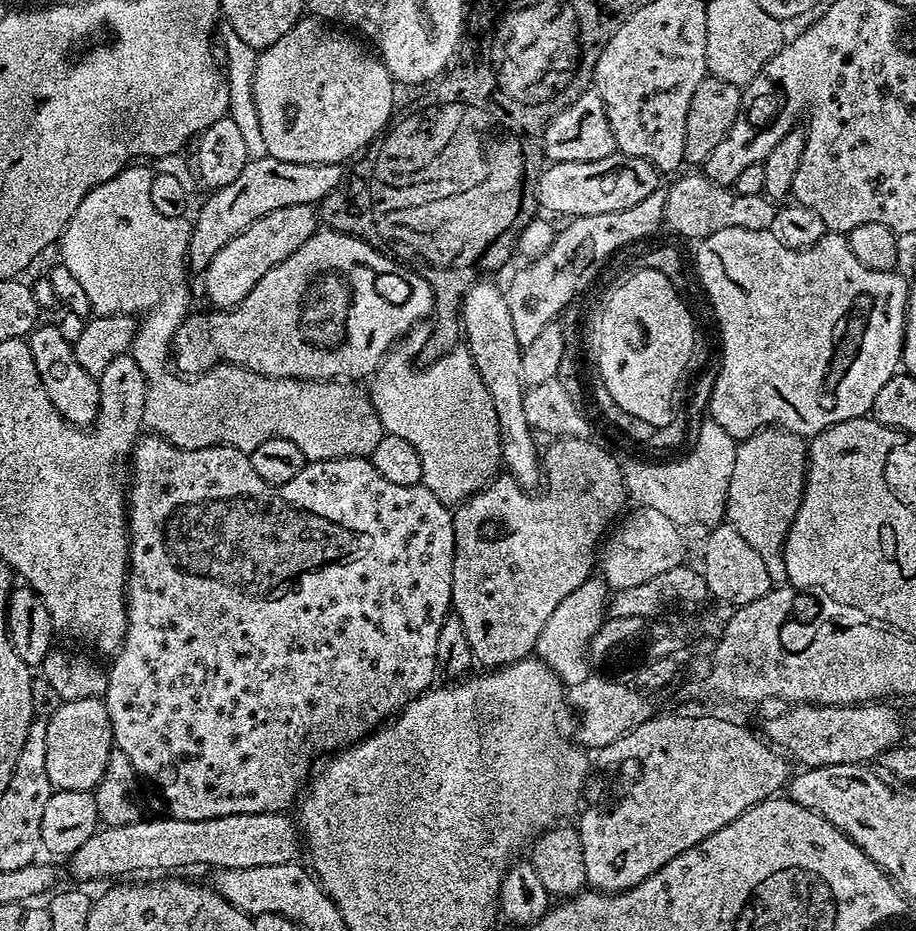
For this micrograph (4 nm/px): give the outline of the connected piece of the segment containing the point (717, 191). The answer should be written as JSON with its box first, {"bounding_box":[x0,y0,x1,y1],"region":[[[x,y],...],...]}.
{"bounding_box":[664,176,777,242],"region":[[[684,176],[666,188],[664,224],[691,242],[705,240],[710,234],[727,228],[769,231],[775,222],[777,205],[763,194],[738,194],[731,187],[715,184],[709,176]]]}

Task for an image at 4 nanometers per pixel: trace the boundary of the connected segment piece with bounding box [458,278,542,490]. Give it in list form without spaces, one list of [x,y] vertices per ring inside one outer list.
[[[481,278],[472,285],[464,294],[464,301],[460,306],[460,311],[458,313],[460,317],[460,323],[462,325],[462,340],[466,345],[468,343],[468,348],[466,348],[467,355],[472,357],[472,364],[476,368],[477,374],[482,378],[482,386],[486,386],[486,394],[490,394],[490,402],[494,402],[494,410],[498,414],[498,426],[500,427],[500,458],[503,464],[503,467],[506,469],[507,475],[513,476],[517,482],[519,482],[520,487],[528,490],[533,487],[532,483],[539,481],[542,476],[542,456],[538,451],[536,452],[536,440],[537,437],[534,435],[534,430],[530,426],[530,422],[526,422],[526,410],[524,409],[524,393],[526,391],[526,385],[524,383],[523,376],[520,375],[522,370],[522,358],[520,353],[522,347],[520,346],[518,339],[514,336],[513,323],[510,322],[510,313],[507,309],[507,302],[504,301],[504,292],[500,288],[496,289],[494,285],[488,281],[488,278]]]

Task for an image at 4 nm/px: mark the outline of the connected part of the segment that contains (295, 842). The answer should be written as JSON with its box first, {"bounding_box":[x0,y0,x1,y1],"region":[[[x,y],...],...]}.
{"bounding_box":[67,812,302,880],"region":[[[263,812],[262,814],[234,814],[233,816],[223,816],[222,818],[206,818],[205,820],[179,820],[170,815],[165,815],[164,820],[144,820],[145,818],[137,818],[134,822],[130,822],[126,826],[104,826],[101,827],[90,838],[86,838],[86,842],[82,842],[82,846],[78,846],[78,850],[74,850],[74,854],[67,857],[68,872],[76,880],[104,880],[107,876],[116,876],[112,878],[124,878],[127,872],[152,872],[148,874],[156,874],[161,868],[161,873],[168,874],[171,868],[192,868],[195,864],[205,864],[208,870],[218,868],[249,868],[250,866],[278,866],[279,864],[290,864],[297,859],[296,856],[301,855],[302,840],[298,835],[298,824],[295,819],[292,820],[288,814],[284,812]]]}

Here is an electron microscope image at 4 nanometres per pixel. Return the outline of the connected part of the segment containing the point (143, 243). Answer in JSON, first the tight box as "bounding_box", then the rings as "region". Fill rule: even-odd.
{"bounding_box":[58,163,386,462],"region":[[[129,163],[128,167],[123,168],[114,178],[91,188],[86,198],[78,202],[78,210],[74,210],[70,222],[60,233],[58,260],[74,274],[75,281],[85,290],[89,306],[95,315],[135,314],[139,317],[130,354],[134,362],[138,362],[138,370],[142,370],[146,381],[143,427],[149,433],[161,436],[174,446],[186,450],[225,444],[250,454],[255,448],[262,446],[262,442],[277,436],[294,442],[294,446],[302,450],[305,461],[308,462],[347,456],[368,456],[386,433],[374,410],[371,396],[359,383],[347,378],[338,380],[274,378],[264,376],[260,372],[252,372],[249,368],[240,367],[239,364],[227,362],[217,363],[191,378],[185,378],[170,370],[172,336],[190,312],[188,284],[184,281],[184,272],[186,273],[192,226],[187,215],[166,218],[166,214],[162,214],[154,207],[154,202],[150,198],[150,182],[154,172],[153,169],[143,168],[140,164],[143,163]]]}

